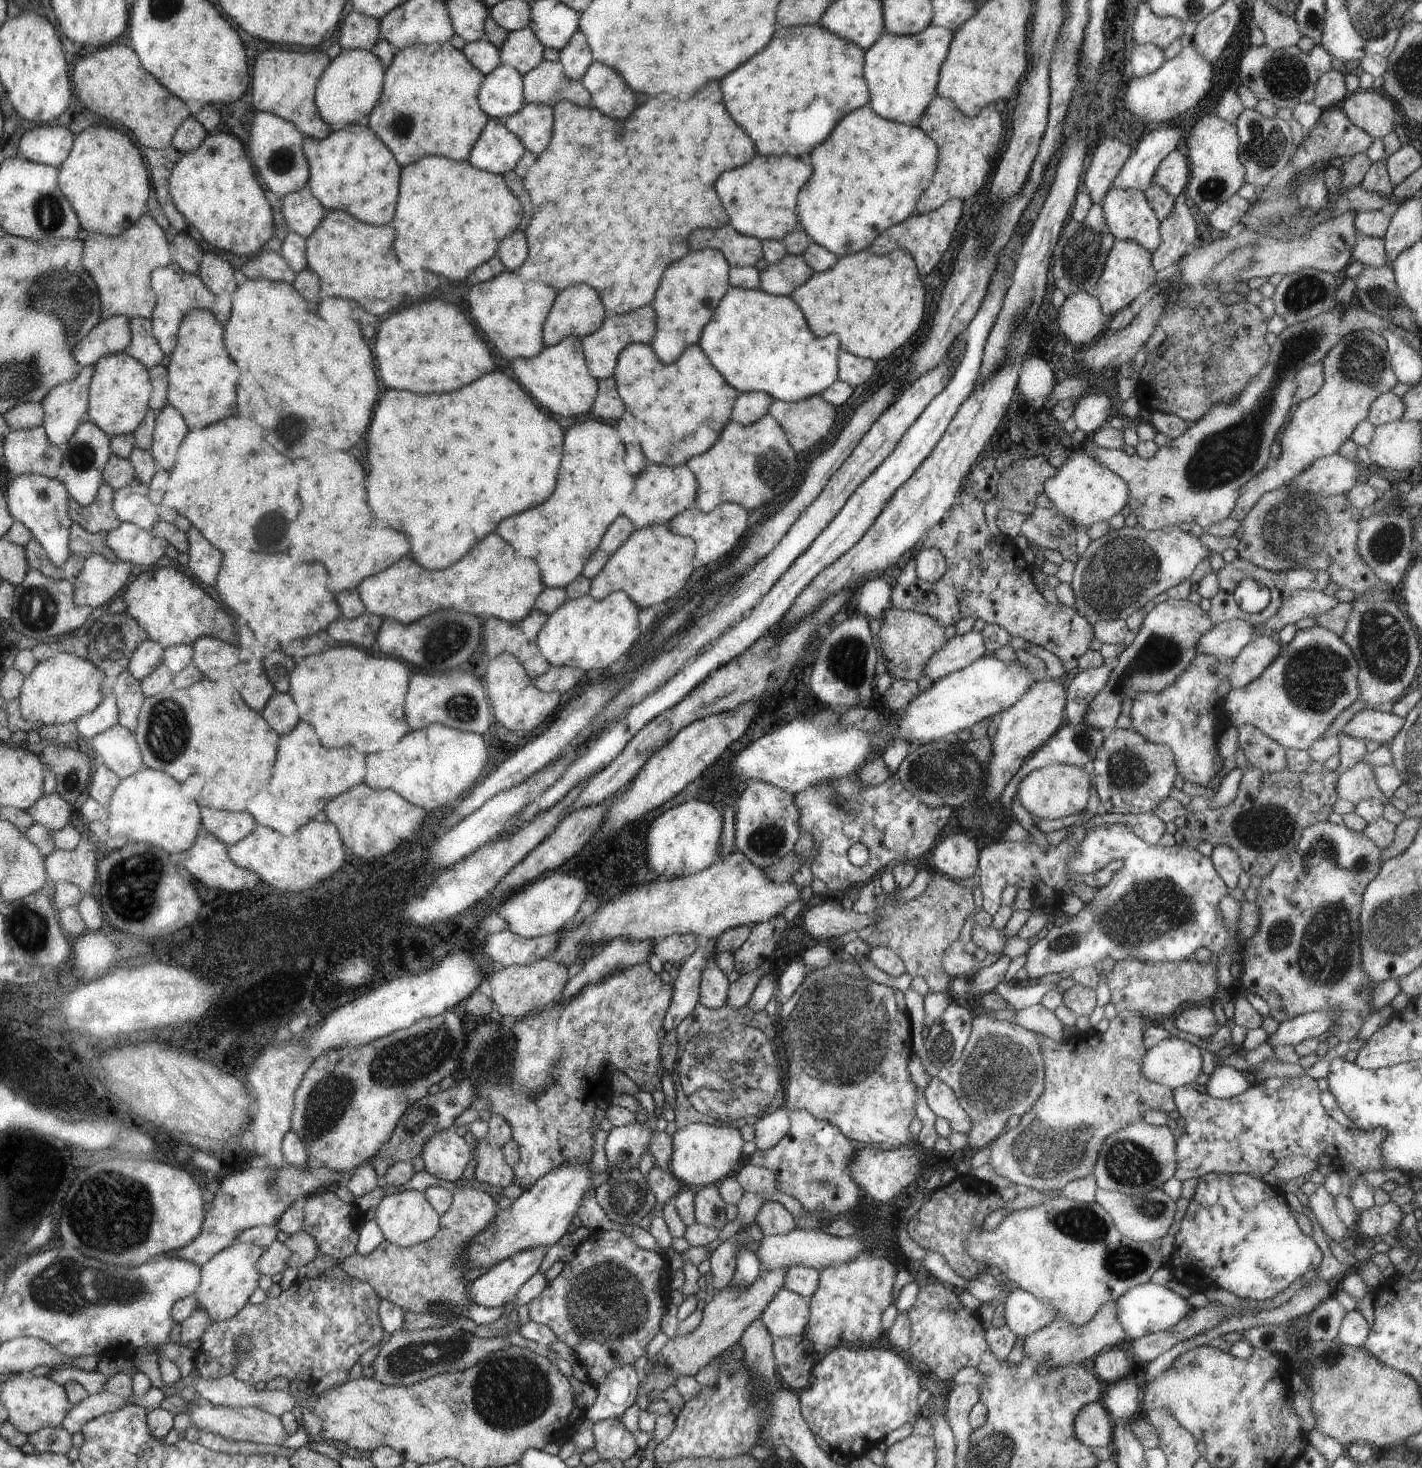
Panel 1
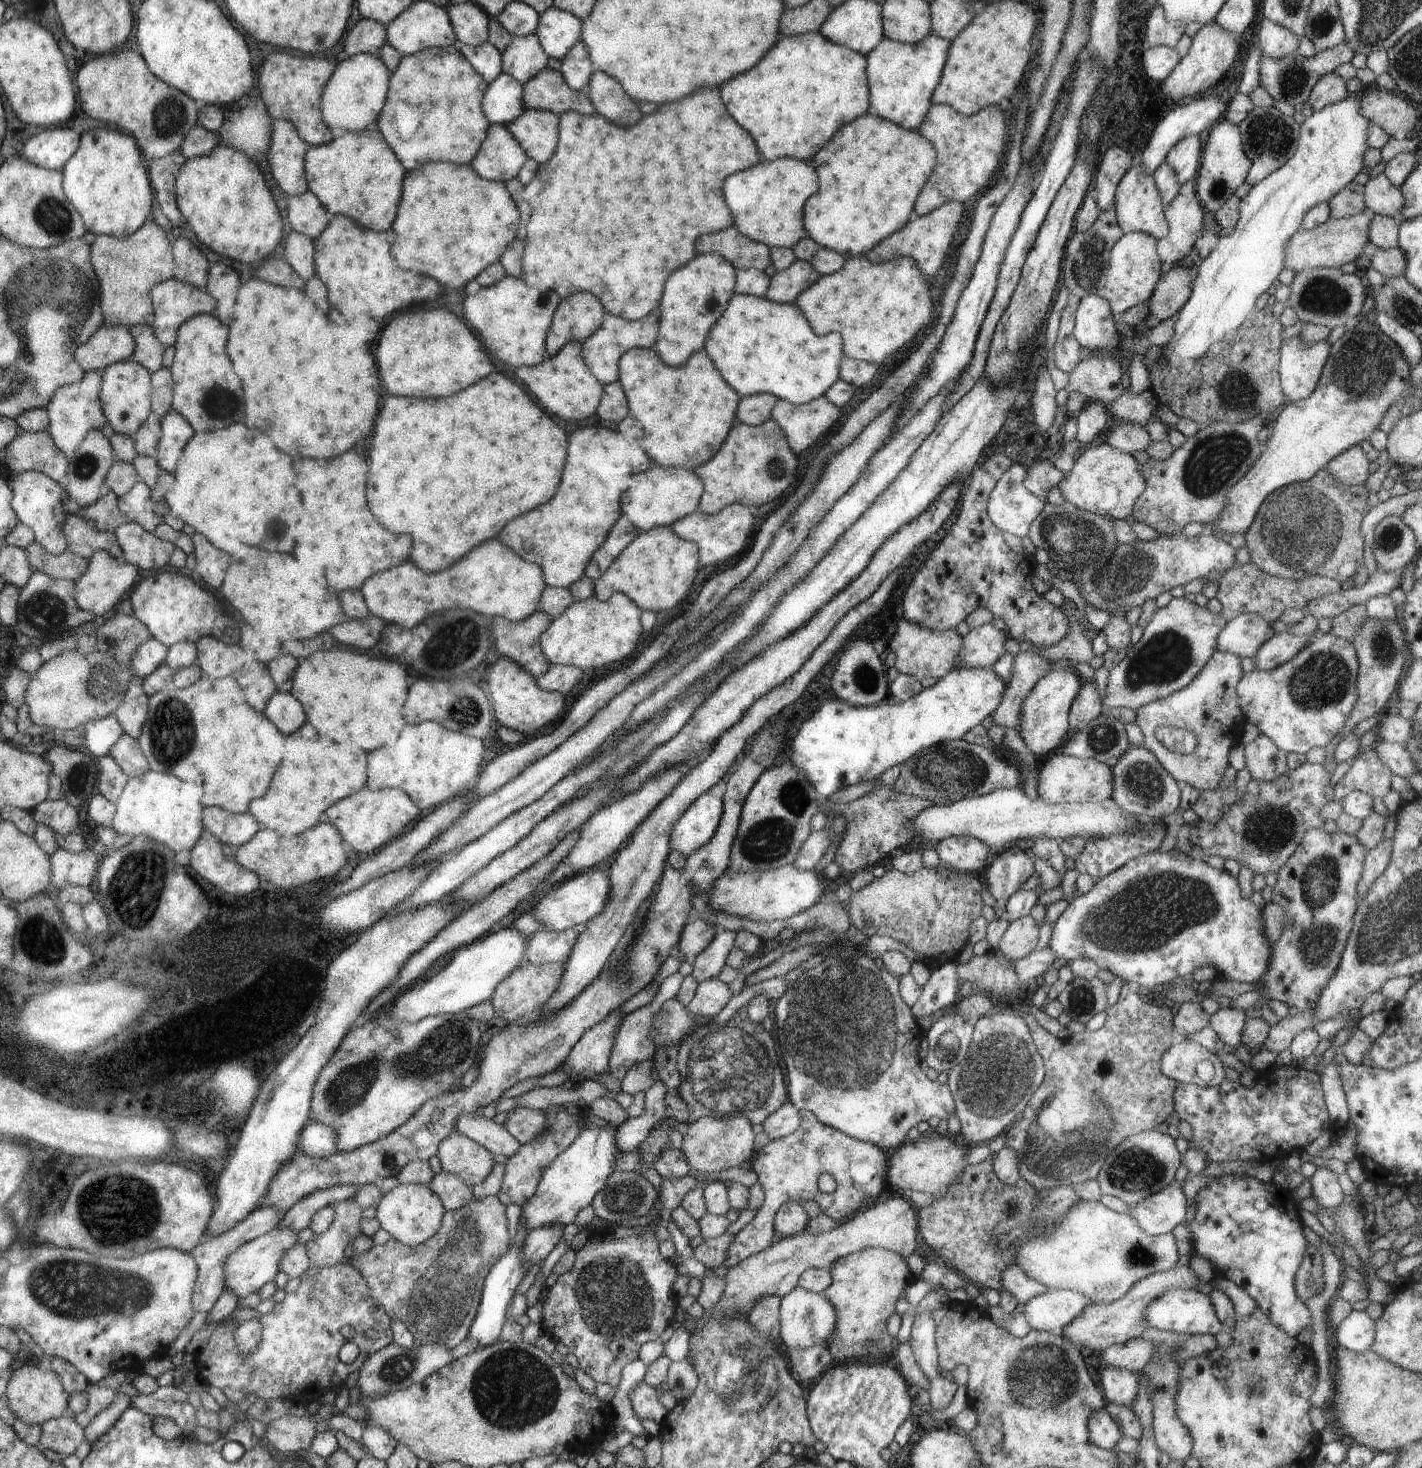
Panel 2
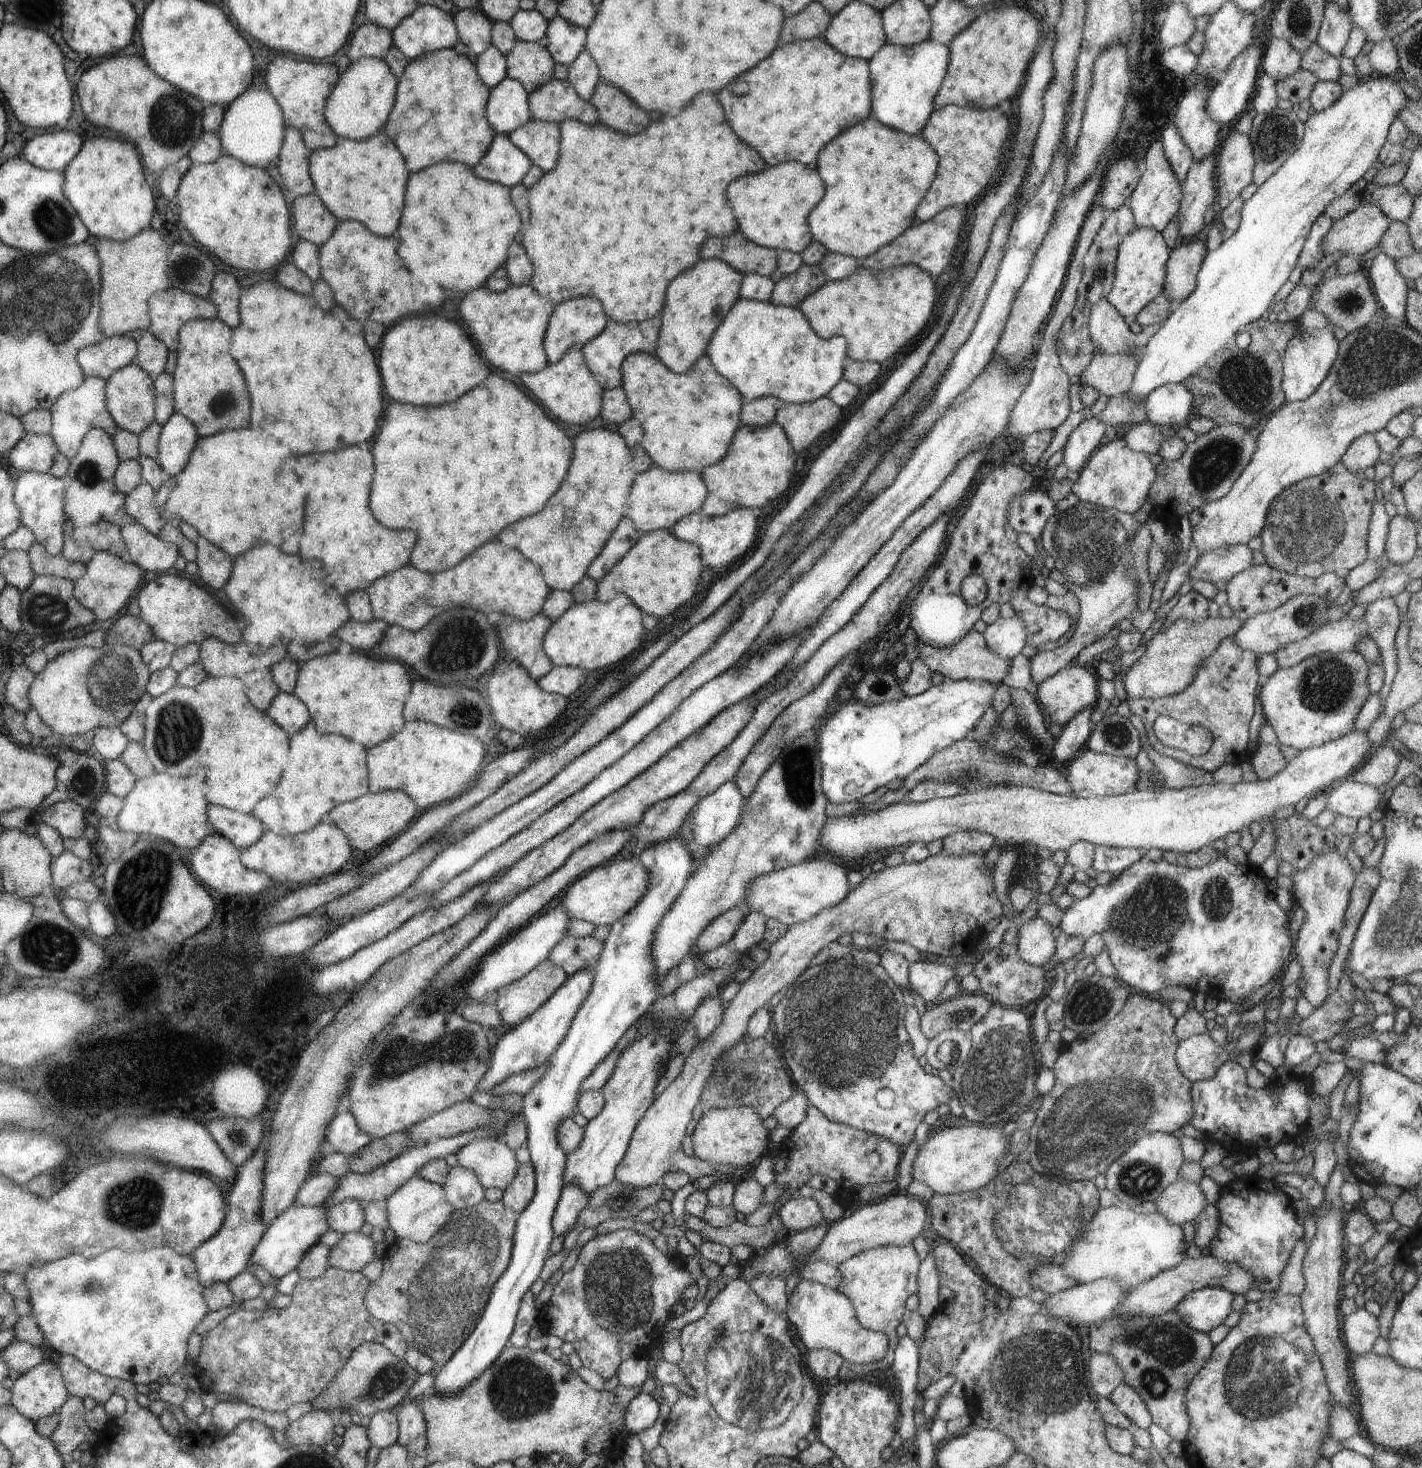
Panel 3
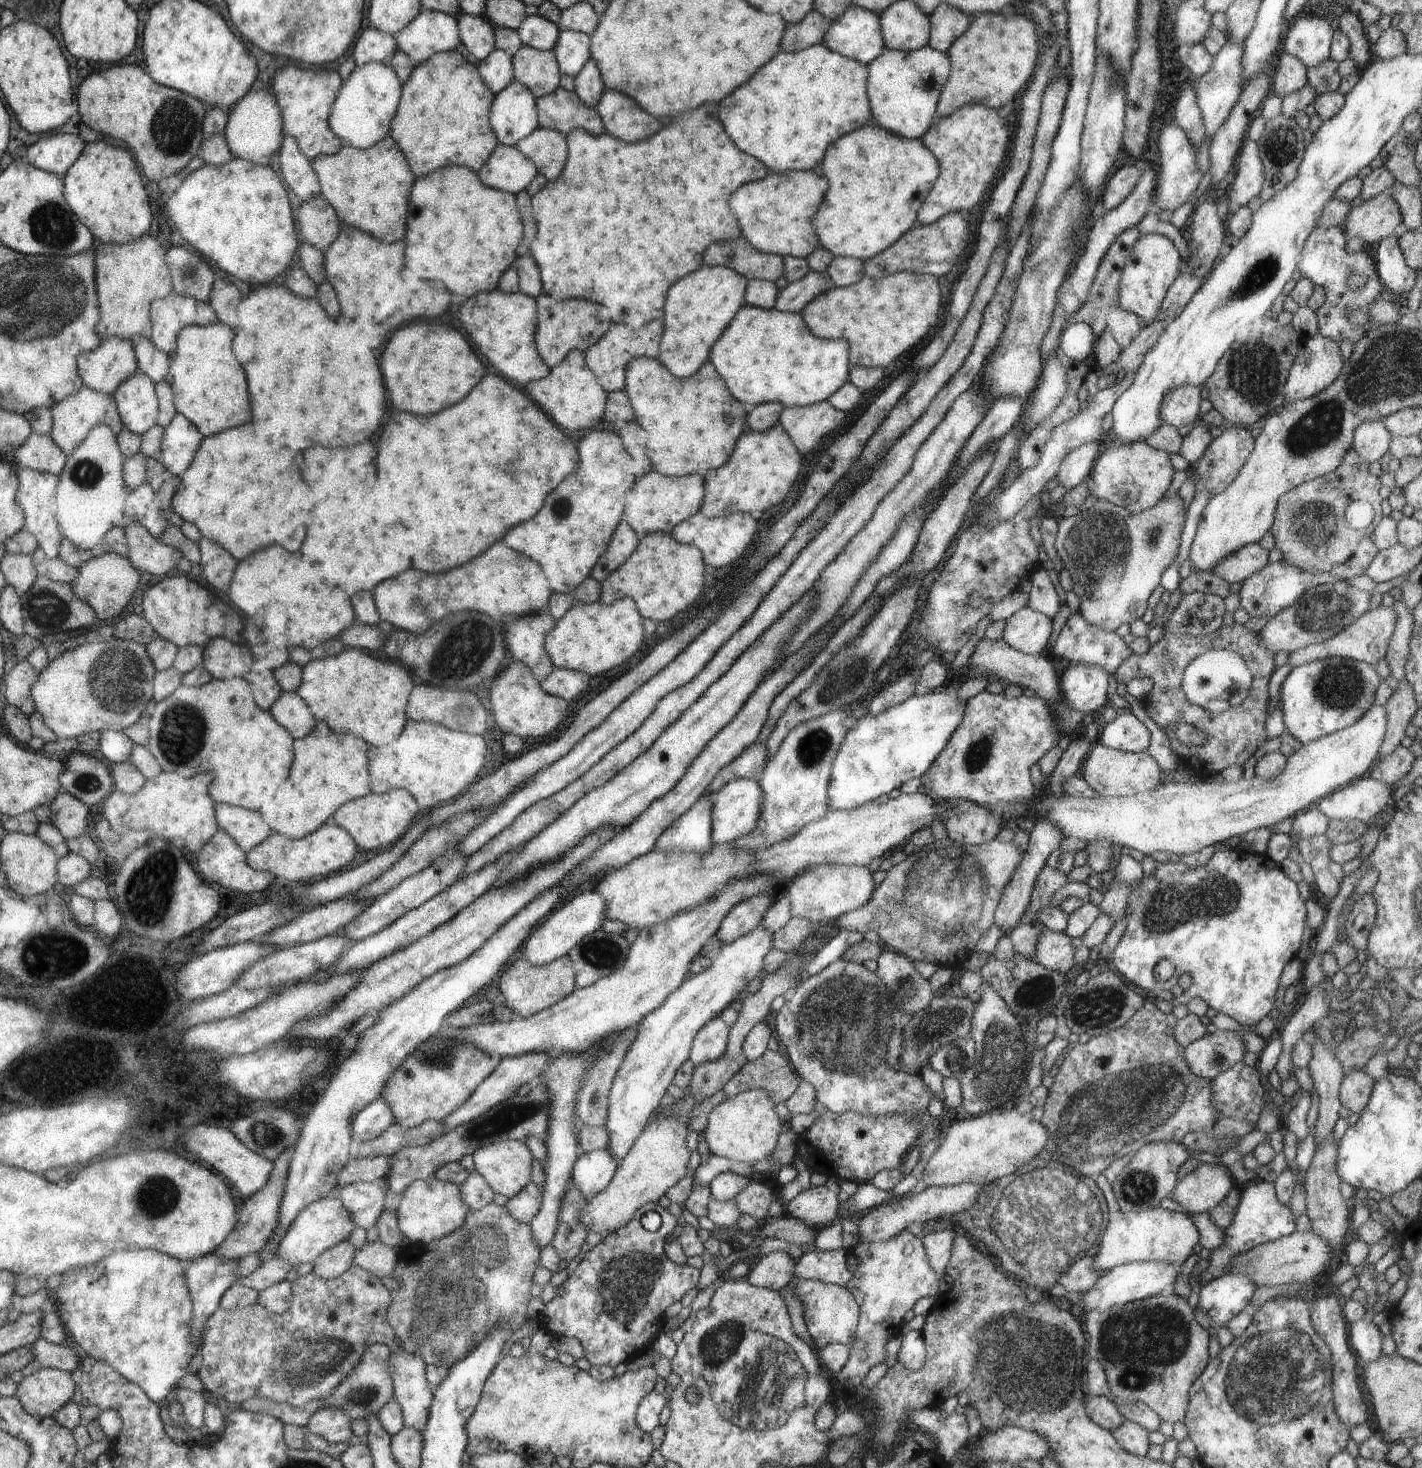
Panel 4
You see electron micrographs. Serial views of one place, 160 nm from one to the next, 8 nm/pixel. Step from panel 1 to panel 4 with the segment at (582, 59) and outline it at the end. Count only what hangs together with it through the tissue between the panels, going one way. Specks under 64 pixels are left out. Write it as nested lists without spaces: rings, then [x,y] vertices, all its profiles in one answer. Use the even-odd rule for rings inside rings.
[[[591,58],[587,60],[586,66],[574,78],[574,92],[580,97],[585,105],[594,108],[607,90],[603,83],[603,75],[599,71],[599,65]]]

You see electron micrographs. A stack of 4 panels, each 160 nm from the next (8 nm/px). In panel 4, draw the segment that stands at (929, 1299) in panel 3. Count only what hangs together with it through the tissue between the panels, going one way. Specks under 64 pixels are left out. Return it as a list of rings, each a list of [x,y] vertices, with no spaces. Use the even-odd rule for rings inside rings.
[[[952,1227],[948,1230],[939,1228],[933,1231],[925,1230],[923,1238],[925,1252],[932,1270],[940,1279],[945,1275],[945,1268],[950,1260],[952,1245],[958,1231]]]

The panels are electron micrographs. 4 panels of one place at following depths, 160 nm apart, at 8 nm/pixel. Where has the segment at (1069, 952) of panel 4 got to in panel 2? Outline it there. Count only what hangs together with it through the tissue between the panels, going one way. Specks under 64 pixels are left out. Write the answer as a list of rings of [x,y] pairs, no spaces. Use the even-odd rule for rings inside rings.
[[[1032,915],[1010,921],[996,950],[1012,962],[1028,956],[1038,944],[1039,925]]]

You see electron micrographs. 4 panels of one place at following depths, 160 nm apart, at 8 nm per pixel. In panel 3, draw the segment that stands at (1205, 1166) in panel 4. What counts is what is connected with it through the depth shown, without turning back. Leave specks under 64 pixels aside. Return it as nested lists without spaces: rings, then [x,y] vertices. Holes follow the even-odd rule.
[[[1181,1177],[1164,1190],[1155,1203],[1157,1213],[1178,1226],[1194,1221],[1208,1204],[1200,1186]]]

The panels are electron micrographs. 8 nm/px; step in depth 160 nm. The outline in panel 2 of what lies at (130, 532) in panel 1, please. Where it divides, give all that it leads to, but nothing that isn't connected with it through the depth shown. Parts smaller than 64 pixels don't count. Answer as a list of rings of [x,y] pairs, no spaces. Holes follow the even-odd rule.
[[[132,521],[118,527],[114,534],[123,552],[122,558],[153,573],[164,568],[174,552],[174,544],[171,541],[162,542],[155,534]]]

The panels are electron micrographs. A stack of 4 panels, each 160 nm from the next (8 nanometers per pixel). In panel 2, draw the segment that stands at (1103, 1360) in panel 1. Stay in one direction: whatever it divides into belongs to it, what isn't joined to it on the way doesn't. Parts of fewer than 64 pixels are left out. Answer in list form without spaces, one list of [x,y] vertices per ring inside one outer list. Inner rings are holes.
[[[1100,1368],[1100,1382],[1105,1402],[1126,1405],[1131,1404],[1138,1392],[1138,1374],[1122,1369]]]

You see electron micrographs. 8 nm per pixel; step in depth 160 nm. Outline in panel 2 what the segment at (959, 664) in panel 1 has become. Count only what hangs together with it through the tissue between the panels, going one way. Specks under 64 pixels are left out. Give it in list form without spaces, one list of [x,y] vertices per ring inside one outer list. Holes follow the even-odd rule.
[[[981,625],[962,637],[959,662],[966,668],[987,668],[996,662],[1006,651],[1005,642],[1009,636],[1006,631],[996,629],[993,625]]]

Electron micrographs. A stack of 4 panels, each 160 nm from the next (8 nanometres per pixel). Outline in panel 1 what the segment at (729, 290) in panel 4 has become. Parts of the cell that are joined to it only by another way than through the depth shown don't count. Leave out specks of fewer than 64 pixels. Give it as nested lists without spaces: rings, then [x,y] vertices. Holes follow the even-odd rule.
[[[713,248],[690,252],[684,260],[678,260],[668,268],[664,284],[656,292],[656,298],[650,304],[656,313],[657,332],[651,348],[664,364],[672,364],[688,347],[695,346],[706,323],[712,318],[719,300],[731,287],[731,265],[723,252]]]

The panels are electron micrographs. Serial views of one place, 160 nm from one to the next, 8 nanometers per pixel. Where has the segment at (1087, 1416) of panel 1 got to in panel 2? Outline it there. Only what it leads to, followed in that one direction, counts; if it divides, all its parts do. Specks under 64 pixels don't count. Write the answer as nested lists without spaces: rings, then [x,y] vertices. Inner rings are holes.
[[[1102,1407],[1099,1411],[1094,1411],[1088,1419],[1088,1440],[1100,1448],[1112,1451],[1114,1445],[1123,1438],[1115,1420],[1112,1420],[1110,1413]]]

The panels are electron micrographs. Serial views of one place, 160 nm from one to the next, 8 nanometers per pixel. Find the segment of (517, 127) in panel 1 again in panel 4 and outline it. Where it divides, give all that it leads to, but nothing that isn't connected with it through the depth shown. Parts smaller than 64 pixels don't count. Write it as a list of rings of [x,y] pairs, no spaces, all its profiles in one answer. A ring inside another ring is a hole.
[[[538,128],[520,139],[515,147],[539,168],[547,180],[554,180],[562,172],[569,155],[567,135],[552,129]]]

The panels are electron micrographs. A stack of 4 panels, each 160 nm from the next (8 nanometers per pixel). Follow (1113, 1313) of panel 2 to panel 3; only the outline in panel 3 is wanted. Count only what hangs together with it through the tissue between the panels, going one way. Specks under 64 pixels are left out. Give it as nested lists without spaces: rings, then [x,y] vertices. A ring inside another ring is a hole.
[[[1200,1256],[1200,1258],[1186,1257],[1176,1267],[1160,1272],[1151,1280],[1145,1281],[1143,1285],[1132,1289],[1126,1296],[1124,1304],[1120,1304],[1114,1312],[1118,1318],[1132,1318],[1132,1316],[1160,1316],[1173,1310],[1185,1297],[1205,1287],[1216,1286],[1231,1294],[1245,1295],[1248,1290],[1256,1289],[1256,1280],[1252,1278],[1252,1272],[1248,1272],[1244,1266],[1220,1261],[1215,1257]]]

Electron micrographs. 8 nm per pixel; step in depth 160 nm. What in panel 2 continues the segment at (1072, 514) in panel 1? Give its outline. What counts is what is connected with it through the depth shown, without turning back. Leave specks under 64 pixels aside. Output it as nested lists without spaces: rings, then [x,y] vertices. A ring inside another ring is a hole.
[[[1102,443],[1080,450],[1070,474],[1056,487],[1060,489],[1065,502],[1076,508],[1109,519],[1124,519],[1132,514],[1136,500],[1144,492],[1145,480],[1139,473],[1139,463],[1133,455]]]

